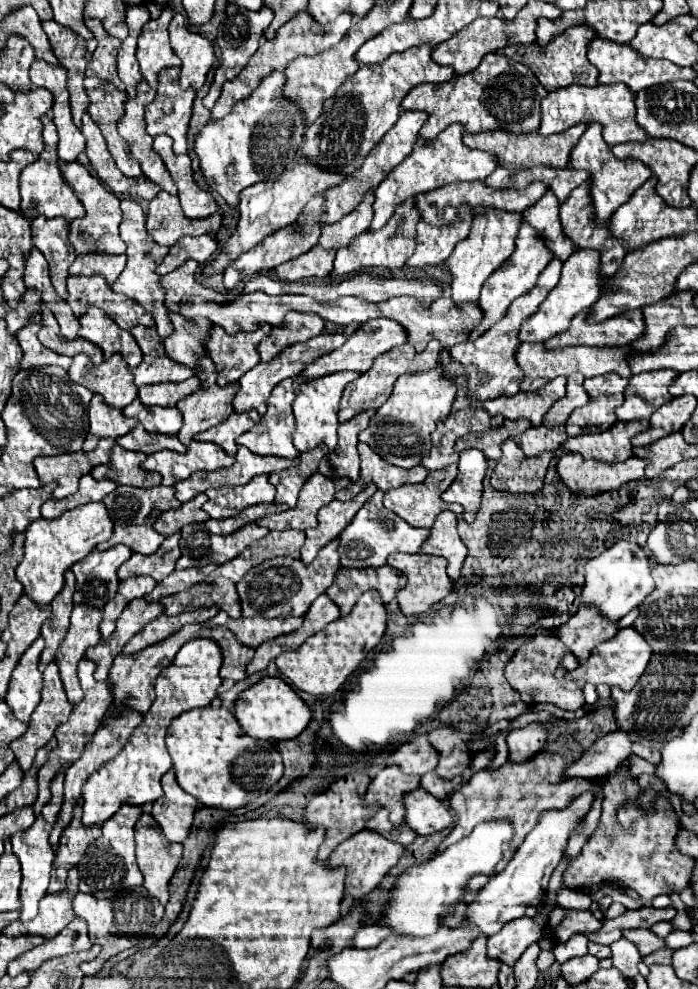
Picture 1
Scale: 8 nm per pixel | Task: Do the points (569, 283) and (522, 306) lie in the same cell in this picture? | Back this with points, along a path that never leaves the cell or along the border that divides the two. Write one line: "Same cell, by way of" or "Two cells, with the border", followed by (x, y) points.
Two cells, with the border (518, 344), (518, 332), (520, 331), (522, 320), (537, 312), (549, 291), (557, 285), (563, 262)

